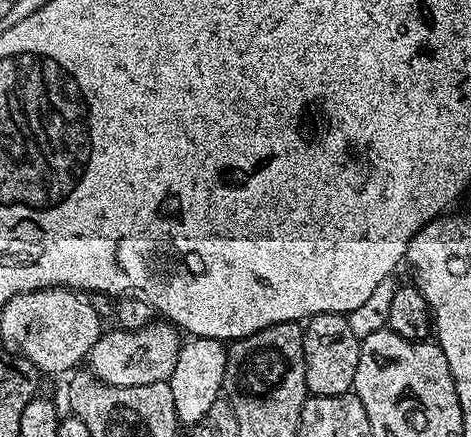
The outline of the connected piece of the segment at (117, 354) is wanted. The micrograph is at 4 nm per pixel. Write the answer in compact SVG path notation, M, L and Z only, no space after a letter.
M150 323L142 329L122 329L102 332L100 339L91 347L87 358L88 372L103 383L115 387L143 387L147 383L168 381L175 371L176 359L181 351L183 337L172 324Z

